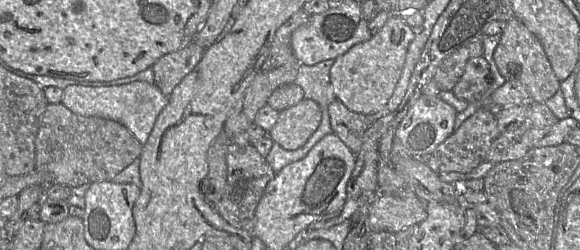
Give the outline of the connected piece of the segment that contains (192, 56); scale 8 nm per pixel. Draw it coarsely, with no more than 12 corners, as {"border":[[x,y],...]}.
{"border":[[187,46],[152,66],[154,84],[167,97],[202,59],[206,49]]}

